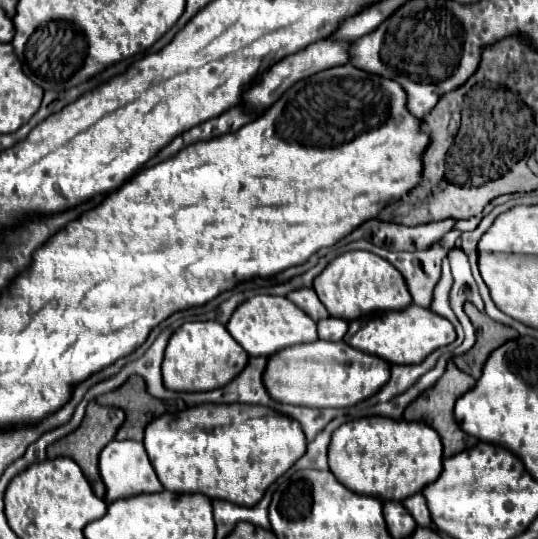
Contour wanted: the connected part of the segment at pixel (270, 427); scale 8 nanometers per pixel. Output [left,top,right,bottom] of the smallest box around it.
[144,403,306,507]

